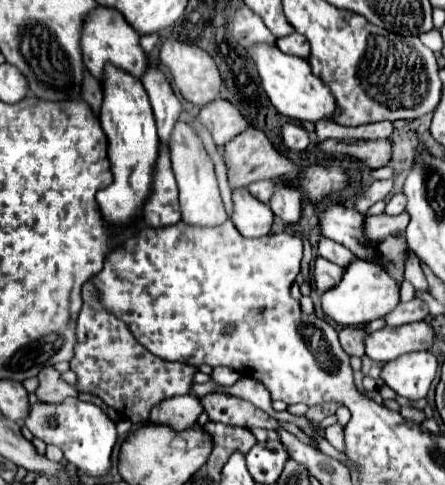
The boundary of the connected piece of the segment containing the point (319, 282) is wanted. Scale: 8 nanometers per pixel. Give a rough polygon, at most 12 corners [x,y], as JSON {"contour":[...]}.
{"contour":[[315,259],[315,287],[319,293],[331,289],[343,267]]}

